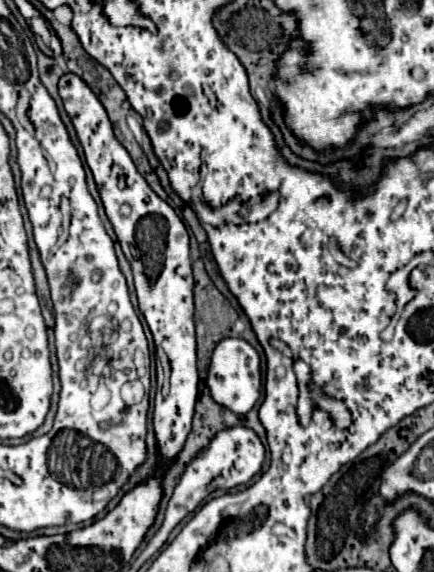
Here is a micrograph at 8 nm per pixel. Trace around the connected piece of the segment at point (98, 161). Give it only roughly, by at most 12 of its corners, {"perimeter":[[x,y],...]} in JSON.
{"perimeter":[[74,74],[60,98],[118,238],[138,252],[158,348],[154,432],[172,460],[198,396],[190,237]]}

